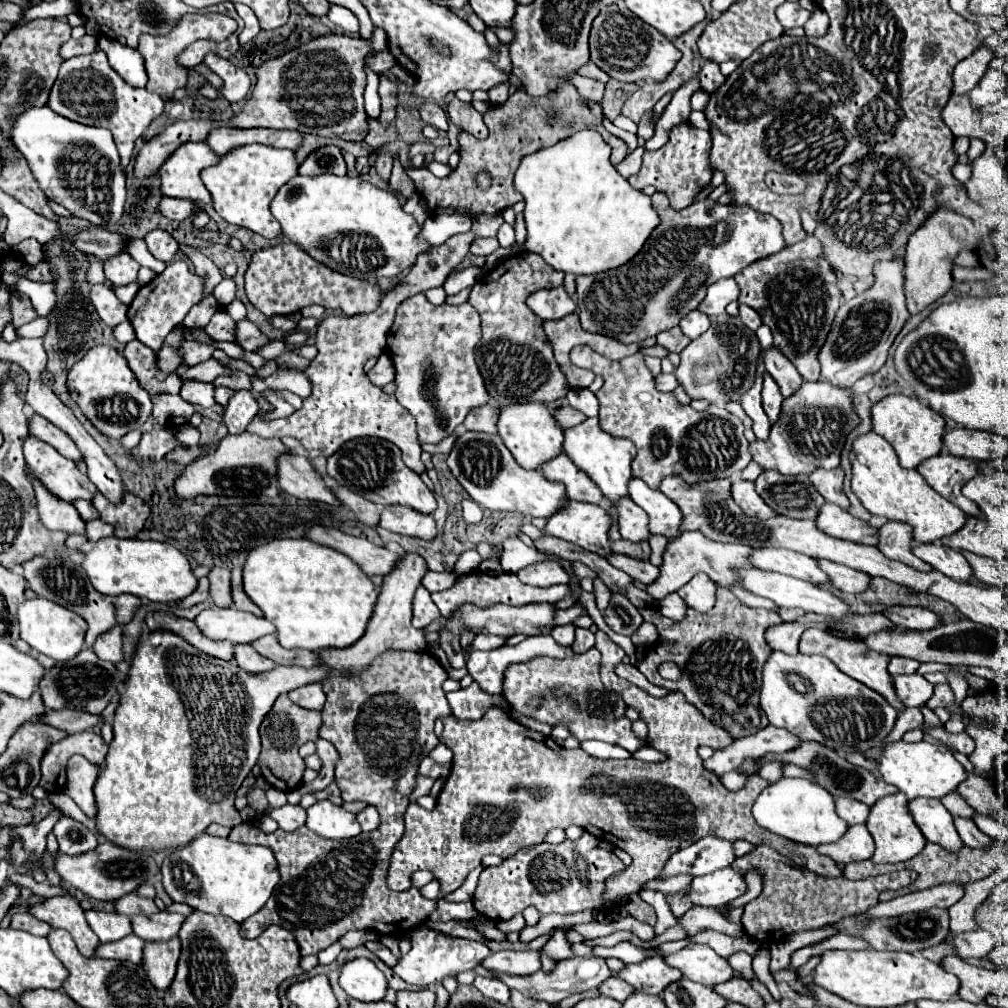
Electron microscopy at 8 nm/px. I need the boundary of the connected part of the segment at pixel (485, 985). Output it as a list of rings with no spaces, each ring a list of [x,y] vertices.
[[[477,976],[473,986],[487,998],[491,1000],[497,1000],[499,1004],[507,1004],[509,1002],[509,988],[501,982],[501,980],[493,980],[489,976]]]

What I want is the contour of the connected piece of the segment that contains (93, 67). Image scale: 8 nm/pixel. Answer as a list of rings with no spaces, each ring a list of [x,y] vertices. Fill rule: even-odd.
[[[95,50],[93,54],[87,54],[87,56],[75,56],[71,60],[65,60],[61,64],[55,86],[51,88],[47,104],[65,118],[71,118],[87,126],[103,126],[111,130],[121,154],[123,170],[129,158],[133,156],[135,140],[143,134],[143,130],[151,124],[151,120],[163,112],[163,106],[165,106],[161,96],[151,94],[145,88],[129,86],[109,66],[107,56],[101,50]]]

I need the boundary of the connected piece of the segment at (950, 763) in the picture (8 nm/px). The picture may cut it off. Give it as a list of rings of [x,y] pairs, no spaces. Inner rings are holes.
[[[887,742],[887,746],[881,752],[881,758],[877,760],[879,774],[887,784],[893,784],[903,792],[909,800],[917,796],[925,798],[941,798],[957,788],[957,784],[965,778],[965,768],[953,758],[951,750],[945,744],[935,742]]]

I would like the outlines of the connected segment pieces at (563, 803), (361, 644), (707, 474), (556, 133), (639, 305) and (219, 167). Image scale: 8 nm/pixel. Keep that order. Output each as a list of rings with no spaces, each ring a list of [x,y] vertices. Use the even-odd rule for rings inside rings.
[[[597,630],[595,648],[603,654],[603,660],[601,660],[603,684],[607,686],[607,690],[615,690],[617,694],[621,694],[625,704],[639,712],[639,718],[647,722],[647,744],[655,750],[666,753],[667,759],[663,762],[641,762],[641,760],[589,758],[581,748],[567,750],[559,746],[553,738],[521,726],[519,722],[509,718],[509,714],[505,714],[499,708],[491,708],[479,720],[457,720],[453,716],[447,716],[443,718],[445,728],[443,728],[441,742],[453,752],[451,772],[445,780],[441,794],[437,796],[437,804],[433,810],[425,810],[413,802],[409,804],[405,812],[405,834],[401,836],[401,840],[397,842],[393,850],[391,866],[387,874],[387,884],[391,890],[407,890],[409,878],[413,872],[431,870],[435,878],[441,880],[441,894],[453,892],[455,888],[461,886],[461,882],[465,882],[467,874],[481,864],[483,856],[497,854],[501,858],[511,858],[517,850],[543,842],[545,834],[551,828],[567,828],[569,824],[581,826],[593,836],[625,850],[632,858],[632,863],[626,867],[625,871],[606,881],[605,892],[603,892],[605,908],[619,906],[619,900],[625,894],[637,892],[643,882],[653,880],[675,850],[687,848],[705,836],[717,836],[729,842],[741,838],[755,846],[767,844],[775,848],[779,854],[791,858],[801,868],[807,868],[819,876],[831,878],[831,876],[843,874],[835,866],[835,862],[819,854],[815,846],[803,846],[801,842],[779,838],[771,834],[769,830],[763,830],[753,820],[751,804],[755,802],[759,792],[765,786],[769,786],[767,780],[761,780],[758,774],[754,774],[749,777],[749,782],[741,790],[731,792],[721,784],[721,780],[715,774],[711,774],[703,766],[703,760],[697,754],[699,746],[720,749],[733,742],[733,738],[723,728],[709,722],[693,704],[689,704],[683,698],[681,692],[669,692],[663,698],[653,698],[641,688],[637,688],[635,684],[619,678],[615,674],[615,666],[619,664],[619,656],[625,656],[625,652],[601,630]]]
[[[411,552],[403,554],[399,566],[395,566],[395,570],[383,578],[379,598],[363,638],[359,638],[355,646],[347,646],[347,650],[321,650],[319,662],[323,662],[323,666],[315,666],[315,670],[303,670],[299,666],[275,666],[269,672],[251,674],[237,668],[233,660],[225,662],[207,654],[201,654],[199,658],[197,648],[171,632],[151,632],[151,638],[147,642],[139,642],[135,652],[127,688],[121,692],[121,702],[113,718],[113,742],[109,744],[109,754],[95,782],[93,792],[97,800],[97,832],[109,842],[115,842],[127,850],[159,852],[189,844],[213,822],[229,828],[242,824],[244,821],[233,804],[235,792],[259,758],[259,726],[265,714],[271,710],[275,698],[299,686],[323,682],[335,670],[341,674],[359,674],[359,670],[367,670],[367,666],[371,666],[371,662],[383,654],[383,650],[425,650],[427,642],[423,632],[411,626],[411,600],[425,572],[427,562],[423,556]]]
[[[575,346],[569,358],[573,365],[579,368],[589,368],[595,374],[603,376],[605,386],[601,386],[601,390],[597,392],[601,426],[605,432],[613,436],[629,438],[635,444],[637,456],[631,464],[633,476],[643,478],[647,486],[659,488],[661,480],[671,474],[681,476],[687,484],[699,484],[699,482],[707,482],[715,478],[731,478],[735,472],[741,472],[751,462],[751,454],[747,450],[749,442],[743,436],[743,424],[737,416],[729,414],[725,408],[719,408],[715,404],[711,404],[705,412],[697,412],[691,406],[677,404],[673,394],[665,394],[655,388],[655,380],[651,372],[647,370],[641,354],[633,354],[623,360],[607,360],[595,354],[589,346]]]
[[[563,82],[555,94],[547,94],[543,98],[531,98],[523,88],[515,90],[515,94],[509,96],[509,100],[503,106],[491,108],[483,120],[489,128],[489,136],[485,140],[477,140],[475,136],[463,132],[459,136],[461,144],[461,160],[457,168],[451,170],[449,176],[445,178],[435,178],[429,174],[427,168],[409,168],[407,174],[415,182],[417,192],[421,198],[427,202],[429,214],[465,214],[465,216],[479,216],[479,214],[499,214],[507,206],[515,204],[521,200],[521,196],[513,188],[513,174],[517,170],[519,160],[525,154],[531,154],[539,148],[547,148],[557,144],[559,140],[569,138],[577,130],[583,128],[593,128],[601,132],[605,142],[613,148],[613,164],[619,164],[627,156],[627,144],[621,138],[615,138],[609,134],[603,124],[601,124],[603,112],[597,102],[581,98],[577,88],[571,82]],[[513,124],[513,126],[511,126]],[[479,168],[485,168],[493,176],[493,184],[489,190],[479,190],[475,186],[475,172]]]
[[[655,192],[651,200],[661,222],[651,232],[651,238],[647,238],[643,250],[635,258],[631,258],[631,262],[615,270],[577,276],[577,304],[583,328],[611,336],[623,344],[643,342],[649,336],[677,326],[687,312],[699,306],[699,302],[705,298],[707,286],[721,278],[735,276],[751,262],[771,256],[785,246],[781,236],[781,222],[771,214],[761,214],[747,206],[719,206],[715,200],[699,200],[689,208],[673,210],[663,192]]]
[[[263,144],[239,146],[223,156],[215,166],[203,168],[201,180],[211,192],[215,212],[229,224],[249,228],[265,238],[275,238],[281,234],[279,222],[269,212],[269,202],[273,200],[279,186],[297,174],[299,162],[295,162],[291,150],[279,150]]]

